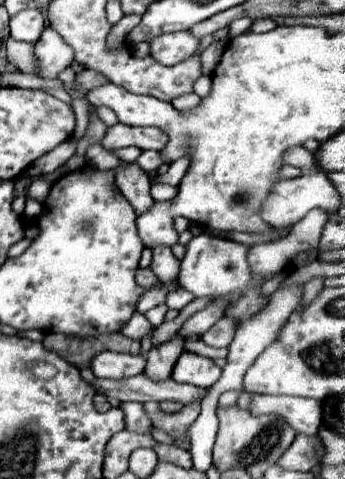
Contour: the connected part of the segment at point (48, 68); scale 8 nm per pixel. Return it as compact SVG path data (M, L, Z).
M47 26L39 42L35 42L35 58L39 62L37 76L57 78L73 62L73 50L55 30L51 30L51 26Z

